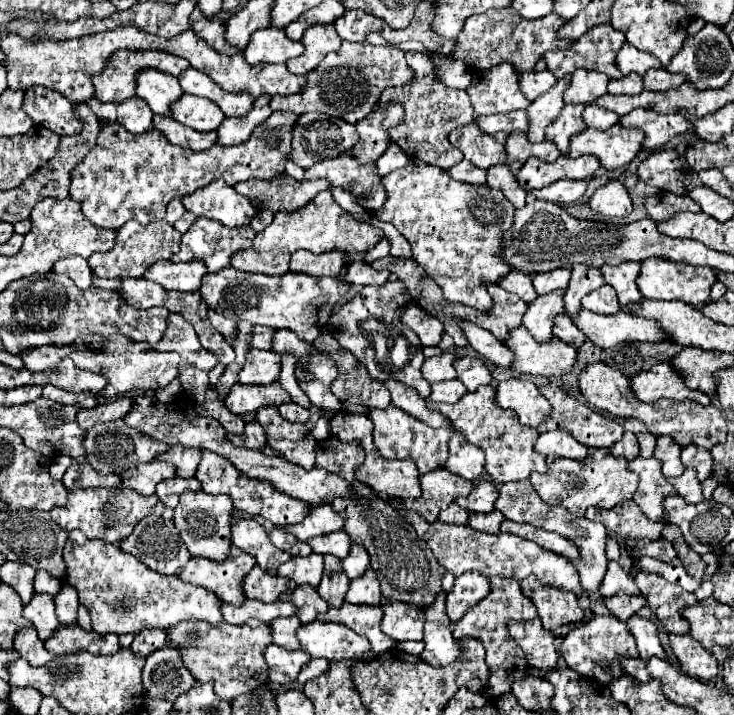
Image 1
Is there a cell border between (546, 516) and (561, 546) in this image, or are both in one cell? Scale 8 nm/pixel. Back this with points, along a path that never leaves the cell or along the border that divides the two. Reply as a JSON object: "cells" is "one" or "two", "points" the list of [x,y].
{"cells":"two","points":[[507,519],[516,521],[516,523],[532,524],[534,527],[558,533],[558,535],[565,537],[579,551],[579,557],[571,560]]}

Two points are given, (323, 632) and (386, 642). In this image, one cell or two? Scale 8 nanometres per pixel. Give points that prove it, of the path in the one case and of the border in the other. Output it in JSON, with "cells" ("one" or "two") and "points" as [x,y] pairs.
{"cells":"two","points":[[317,620],[339,623],[352,629],[358,635],[363,635],[370,642],[371,652]]}

